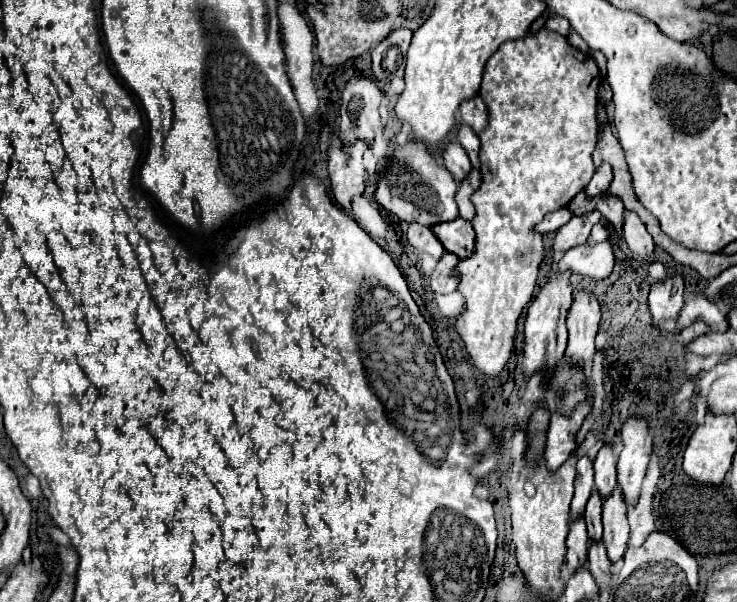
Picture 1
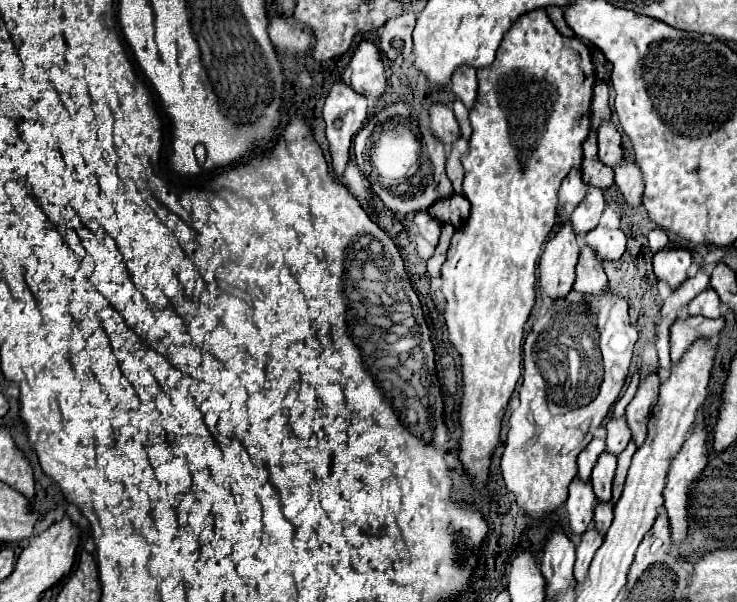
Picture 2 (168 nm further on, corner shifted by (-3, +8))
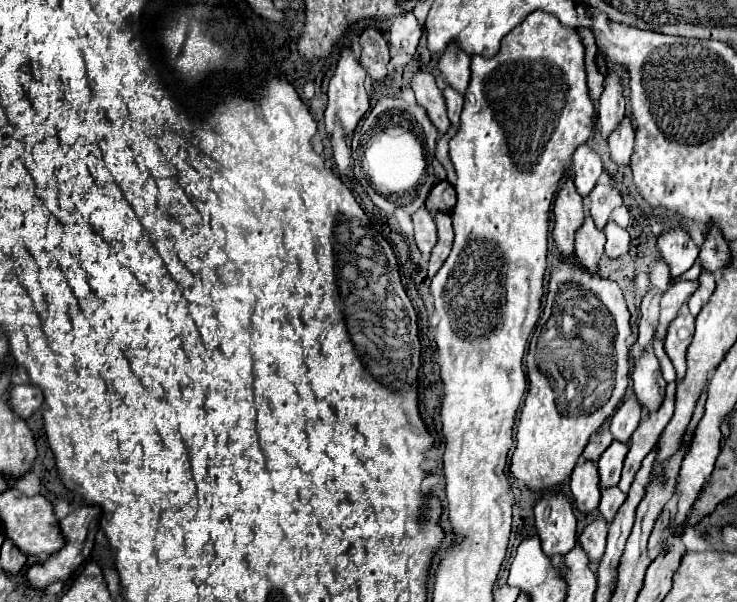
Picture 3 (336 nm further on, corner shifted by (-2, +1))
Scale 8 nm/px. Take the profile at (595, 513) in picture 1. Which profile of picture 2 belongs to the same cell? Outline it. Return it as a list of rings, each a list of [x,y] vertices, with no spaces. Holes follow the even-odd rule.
[[[606,452],[598,458],[594,470],[592,470],[592,488],[596,494],[596,500],[600,504],[610,500],[610,490],[612,490],[612,480],[614,480],[614,470],[616,470],[616,458],[608,456]]]

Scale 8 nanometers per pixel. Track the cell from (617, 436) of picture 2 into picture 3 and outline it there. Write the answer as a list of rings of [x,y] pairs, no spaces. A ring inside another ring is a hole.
[[[633,395],[629,397],[613,415],[611,419],[611,433],[615,439],[619,441],[629,441],[631,433],[637,429],[639,421],[641,421],[641,403],[639,399]]]

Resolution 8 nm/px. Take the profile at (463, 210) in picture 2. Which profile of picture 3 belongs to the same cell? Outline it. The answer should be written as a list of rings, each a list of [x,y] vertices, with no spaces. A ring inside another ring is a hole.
[[[447,179],[433,185],[433,189],[427,197],[427,209],[429,211],[447,211],[447,213],[451,213],[455,203],[457,203],[457,193],[455,193],[455,187]]]

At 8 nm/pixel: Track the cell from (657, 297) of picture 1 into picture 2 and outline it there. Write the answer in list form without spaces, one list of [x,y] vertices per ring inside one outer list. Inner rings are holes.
[[[684,248],[660,250],[658,254],[654,254],[656,280],[664,280],[672,290],[676,290],[688,278],[690,264],[692,264],[690,252]]]

